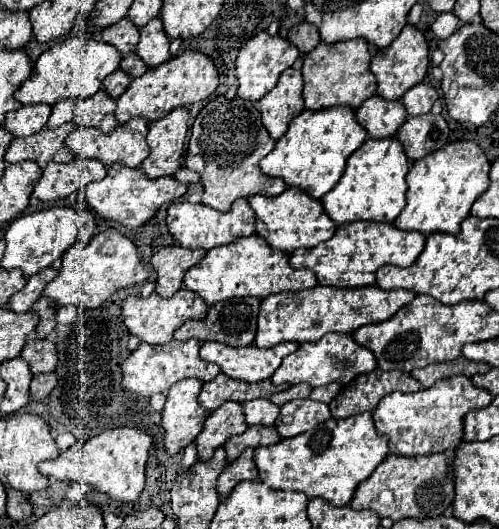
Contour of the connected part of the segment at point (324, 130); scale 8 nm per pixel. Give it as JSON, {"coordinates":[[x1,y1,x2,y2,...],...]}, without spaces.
{"coordinates":[[337,106,331,110,303,110,289,124,283,138,277,140,273,152,261,160,261,170,267,176,283,178,287,186,299,186,313,198,323,198,343,176,349,154,367,140,367,132,359,126,355,110]]}

